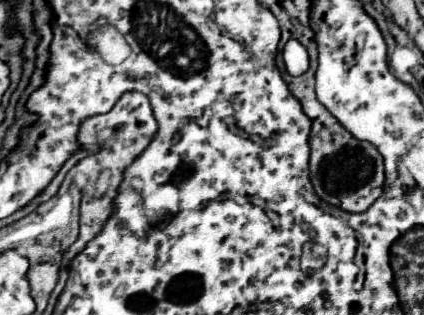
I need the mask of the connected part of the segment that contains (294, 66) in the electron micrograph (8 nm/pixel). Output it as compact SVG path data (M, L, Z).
M289 40L283 52L283 60L287 66L287 72L291 76L301 76L307 68L309 68L309 54L307 48L303 48L303 44L299 44L297 40Z

